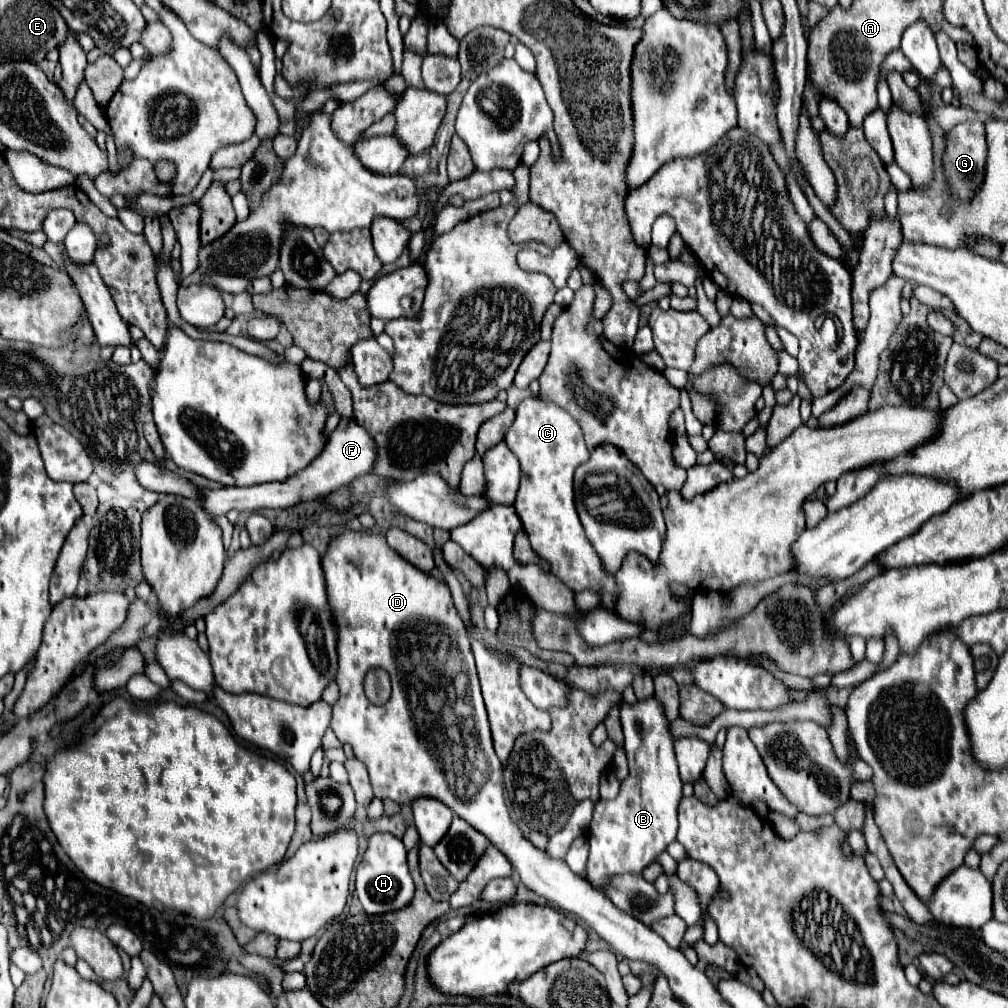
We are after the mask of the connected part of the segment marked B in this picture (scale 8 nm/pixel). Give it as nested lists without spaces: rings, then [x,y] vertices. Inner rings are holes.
[[[657,699],[637,701],[629,707],[621,703],[621,725],[625,733],[625,753],[629,759],[629,775],[621,781],[619,795],[609,801],[599,801],[589,825],[589,859],[585,877],[603,891],[615,875],[641,875],[643,869],[665,853],[667,845],[677,837],[677,805],[683,797],[669,721],[661,715]]]

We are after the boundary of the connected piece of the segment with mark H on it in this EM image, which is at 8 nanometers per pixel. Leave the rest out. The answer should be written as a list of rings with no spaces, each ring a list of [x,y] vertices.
[[[375,831],[369,837],[369,845],[363,853],[363,859],[361,859],[359,867],[357,867],[355,891],[359,895],[359,901],[361,901],[363,909],[369,915],[399,911],[413,901],[415,883],[413,883],[413,877],[409,875],[407,849],[405,849],[401,839],[397,839],[391,833],[379,833],[379,831]]]

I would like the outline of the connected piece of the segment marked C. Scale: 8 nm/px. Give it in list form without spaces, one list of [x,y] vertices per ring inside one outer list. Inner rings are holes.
[[[529,397],[517,407],[517,417],[505,435],[505,443],[521,463],[521,487],[513,507],[529,535],[531,547],[551,563],[551,573],[569,589],[603,591],[603,607],[613,607],[617,595],[615,579],[605,573],[599,555],[585,539],[573,501],[573,471],[589,459],[579,423],[555,403]]]

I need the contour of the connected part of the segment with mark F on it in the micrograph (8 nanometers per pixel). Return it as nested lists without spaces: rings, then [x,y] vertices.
[[[341,417],[337,429],[329,435],[329,439],[327,439],[323,451],[317,455],[317,459],[313,459],[299,473],[291,475],[287,481],[261,483],[261,485],[251,485],[251,487],[223,487],[223,489],[213,489],[213,491],[205,489],[203,507],[207,509],[207,513],[213,519],[217,519],[219,515],[225,515],[229,509],[253,513],[259,509],[285,509],[285,507],[293,507],[303,501],[323,499],[329,493],[333,493],[337,487],[343,487],[349,481],[353,481],[357,475],[371,473],[375,457],[377,457],[375,449],[377,447],[373,443],[371,435],[363,427],[359,427],[353,419]]]

